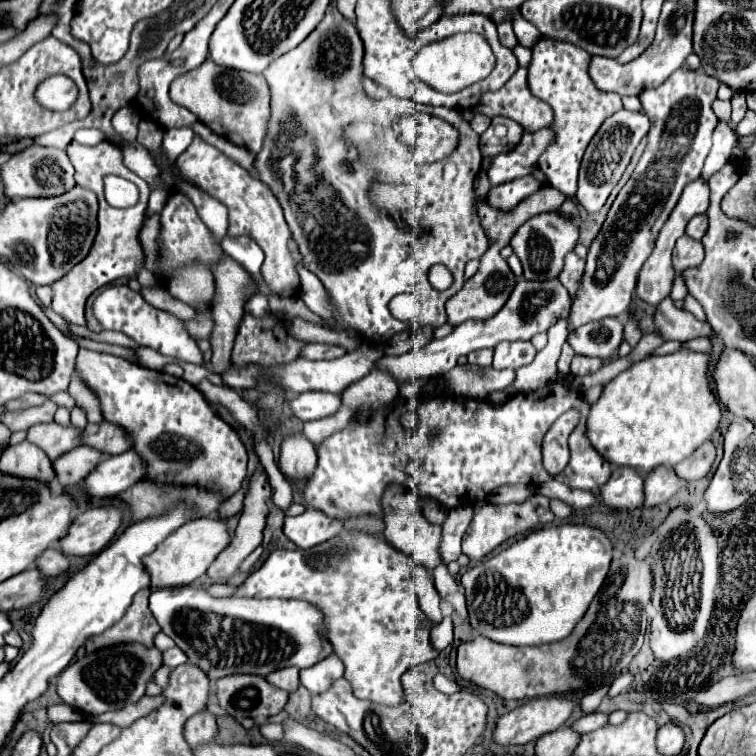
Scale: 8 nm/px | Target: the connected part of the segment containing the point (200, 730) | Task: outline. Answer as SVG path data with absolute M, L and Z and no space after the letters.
M202 709L200 713L192 715L186 721L184 727L184 737L188 741L188 745L200 745L204 741L214 741L218 727L216 727L216 715L212 715L208 709Z

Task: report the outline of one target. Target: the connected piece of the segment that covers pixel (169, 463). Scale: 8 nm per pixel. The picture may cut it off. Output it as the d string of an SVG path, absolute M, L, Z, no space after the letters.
M80 349L76 363L84 381L98 393L104 419L124 427L132 435L134 449L148 461L148 477L168 477L168 481L176 483L204 481L204 485L216 485L216 489L220 489L226 497L240 489L240 483L246 477L246 449L238 433L212 411L208 399L194 385L174 375L152 371L126 359L88 349Z

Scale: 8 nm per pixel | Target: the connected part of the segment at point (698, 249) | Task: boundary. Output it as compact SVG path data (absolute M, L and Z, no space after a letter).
M682 235L676 241L672 252L672 265L676 273L700 265L702 259L704 259L704 247L700 241L690 239L688 235Z

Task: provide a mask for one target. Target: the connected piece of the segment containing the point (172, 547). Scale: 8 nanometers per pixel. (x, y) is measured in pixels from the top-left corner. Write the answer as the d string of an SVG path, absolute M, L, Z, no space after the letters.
M200 517L196 521L190 521L188 525L182 525L180 529L174 529L170 537L156 549L156 553L148 555L148 573L152 577L152 587L181 587L196 581L196 578L204 575L212 561L230 545L232 535L228 531L228 525L224 519L210 519Z

